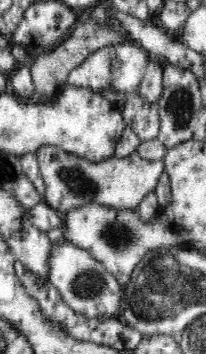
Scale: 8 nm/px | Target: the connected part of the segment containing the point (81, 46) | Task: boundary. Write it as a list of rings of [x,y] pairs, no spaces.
[[[87,20],[83,24],[77,25],[71,29],[70,35],[59,43],[55,48],[48,49],[38,53],[34,61],[29,64],[32,82],[37,93],[37,97],[47,95],[58,95],[68,83],[68,77],[73,70],[77,68],[87,56],[89,52],[95,52],[99,48],[107,48],[113,44],[121,44],[125,40],[131,41],[128,33],[122,29],[101,28],[99,24],[95,24],[93,20]]]

